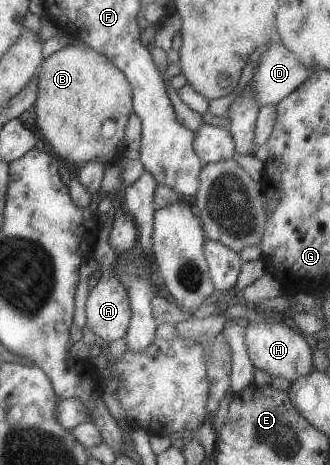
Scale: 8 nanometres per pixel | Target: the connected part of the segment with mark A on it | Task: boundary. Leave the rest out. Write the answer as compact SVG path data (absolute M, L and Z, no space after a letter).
M103 236L97 238L92 257L95 258L100 265L101 278L99 279L97 286L89 292L87 298L86 325L93 333L95 333L95 335L99 335L101 339L104 339L106 343L109 343L113 340L120 340L126 336L132 316L130 299L128 296L128 289L121 281L116 270L118 253L108 242L108 239Z

